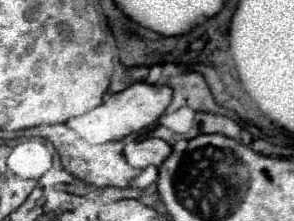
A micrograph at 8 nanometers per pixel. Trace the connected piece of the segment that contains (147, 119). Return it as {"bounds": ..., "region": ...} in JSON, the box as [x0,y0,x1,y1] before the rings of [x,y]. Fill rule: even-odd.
{"bounds":[67,82,173,144],"region":[[[137,82],[119,94],[111,94],[108,90],[103,98],[105,102],[101,106],[97,106],[95,110],[91,110],[79,118],[71,118],[67,122],[67,126],[71,126],[83,140],[87,140],[91,144],[111,142],[115,138],[123,138],[131,132],[143,130],[143,128],[151,126],[153,122],[157,122],[161,118],[161,114],[165,112],[165,108],[169,106],[171,98],[173,98],[173,92],[169,86],[155,86],[155,84],[147,84],[147,82]]]}

